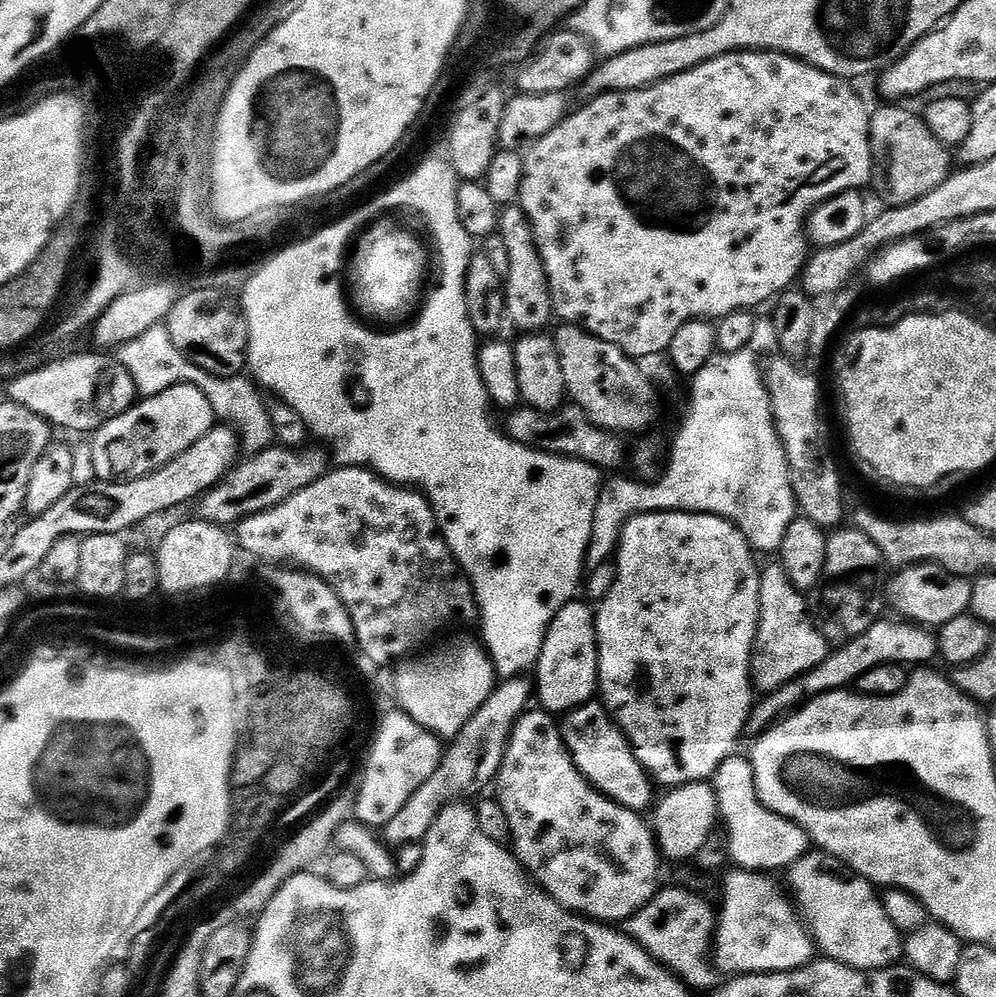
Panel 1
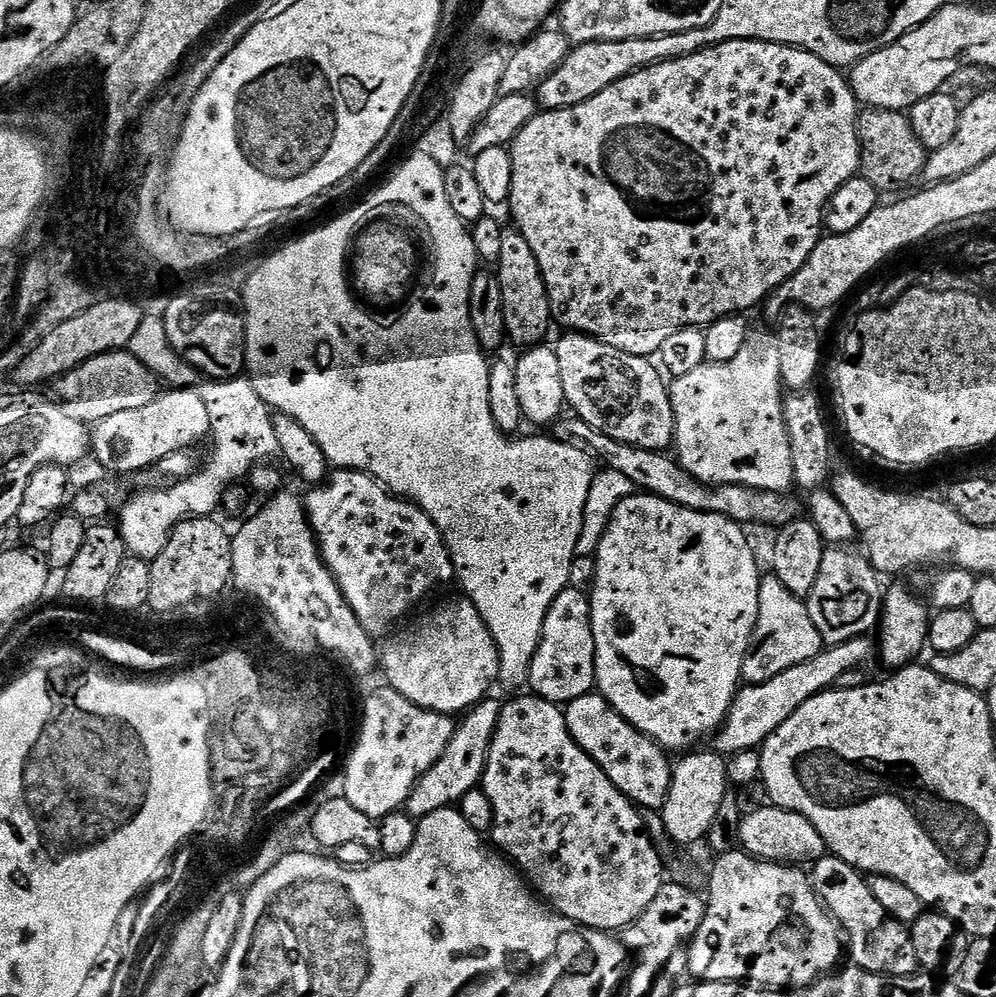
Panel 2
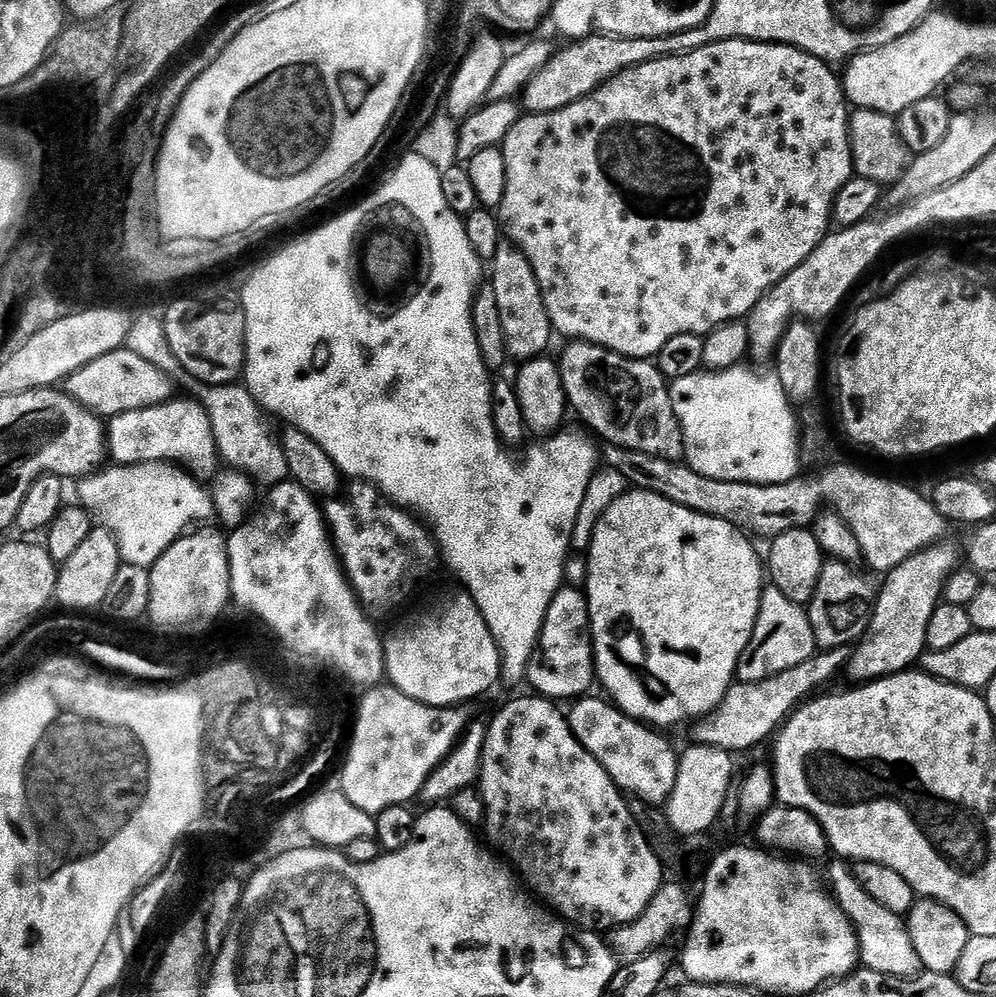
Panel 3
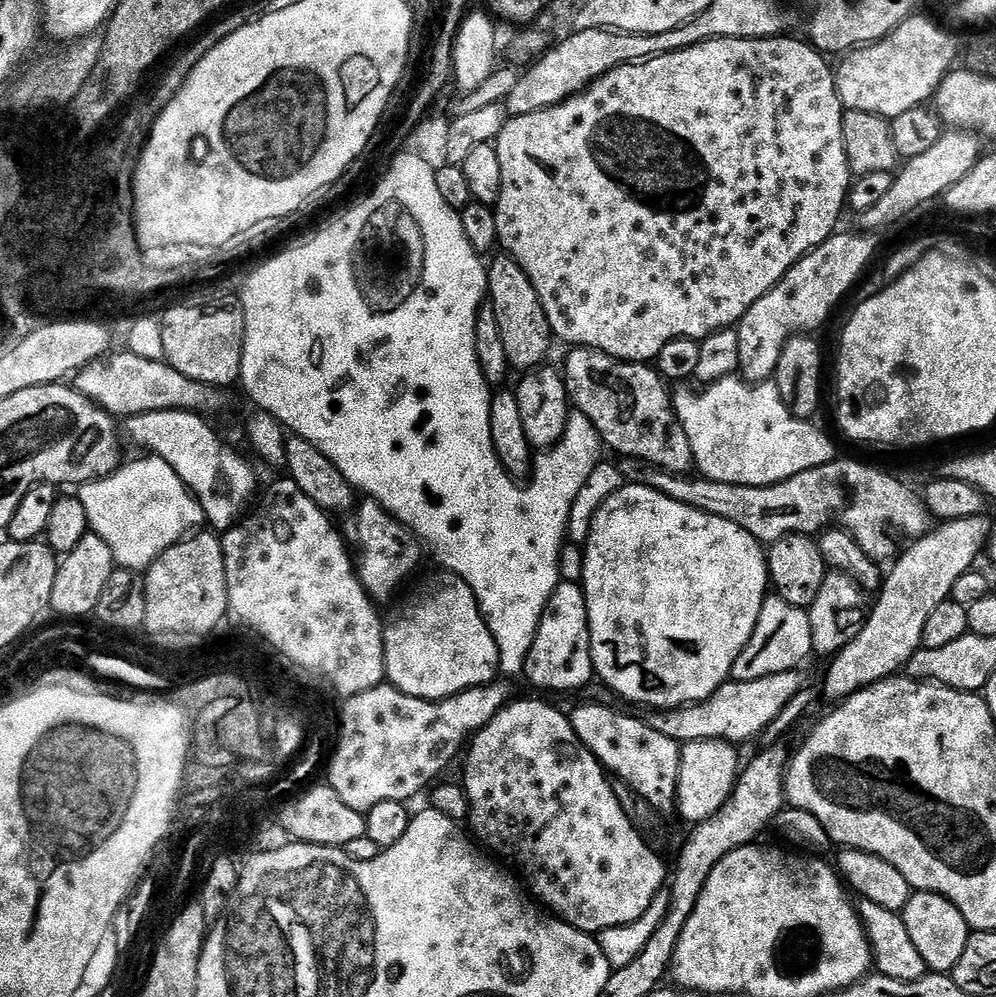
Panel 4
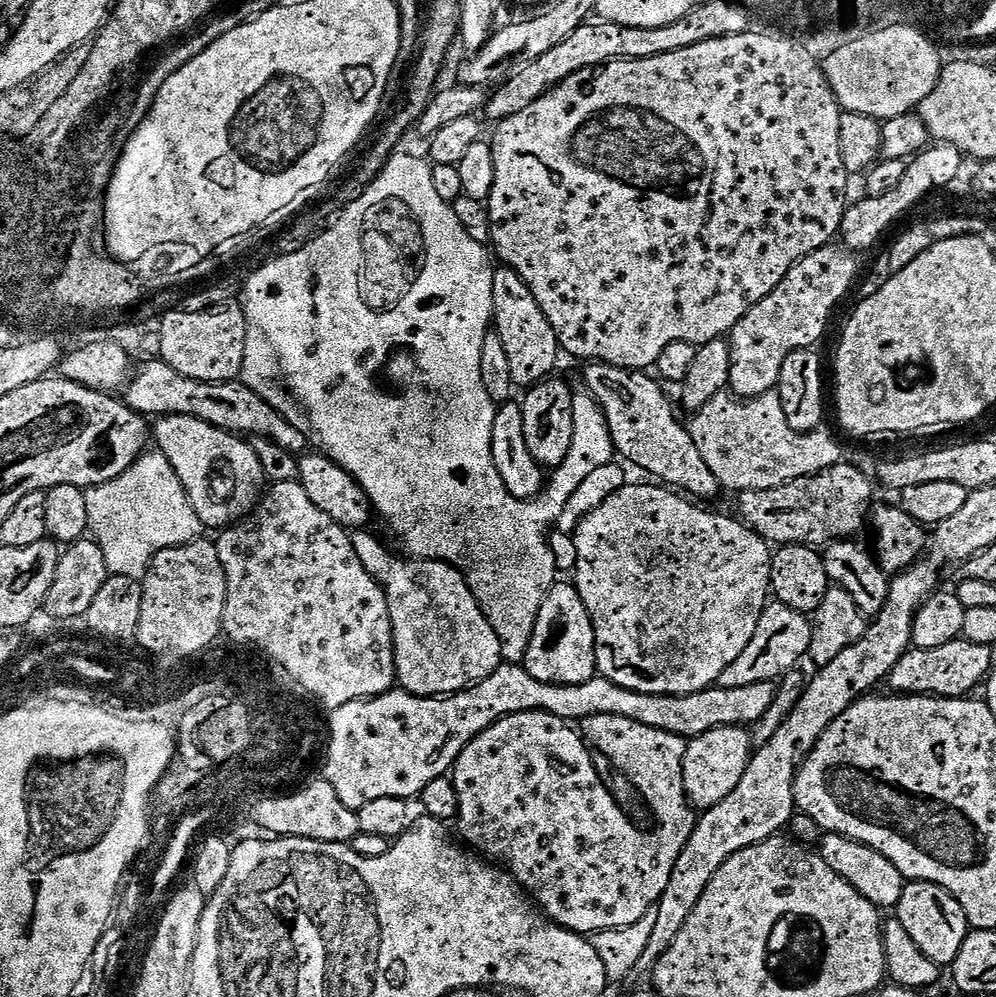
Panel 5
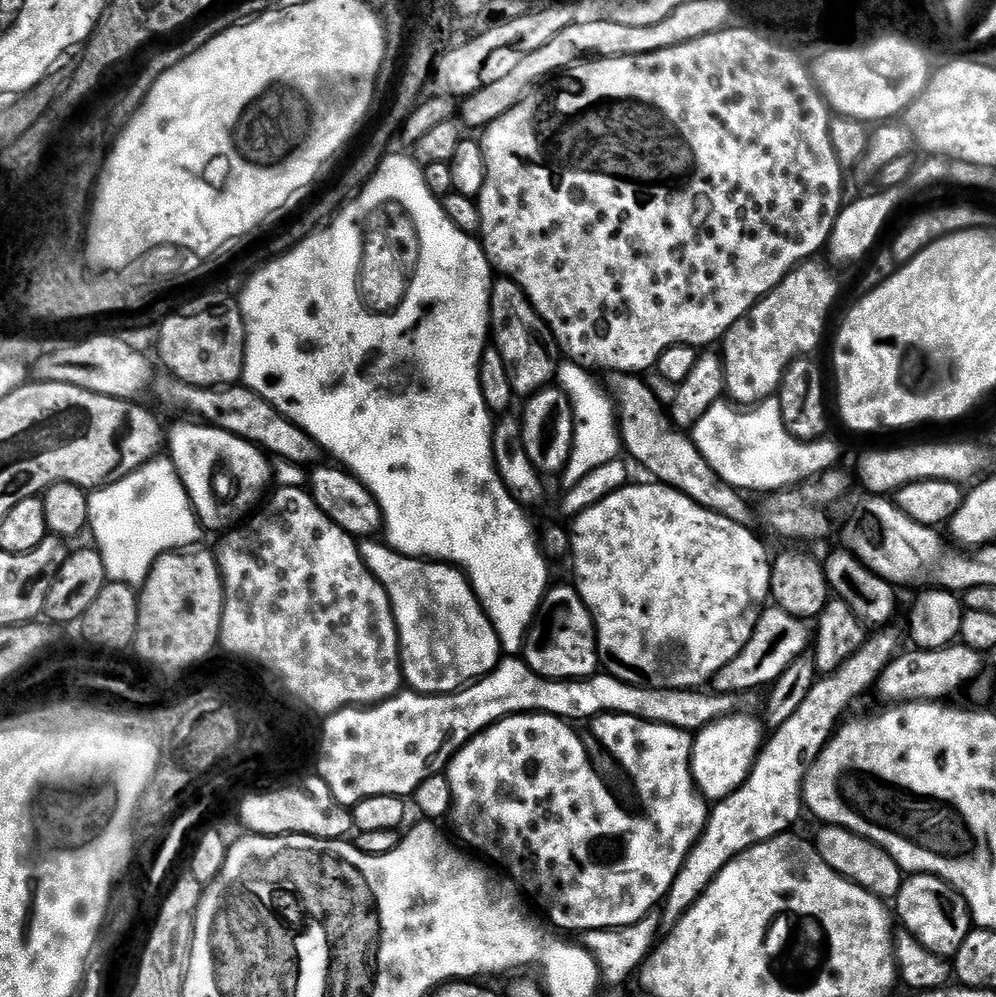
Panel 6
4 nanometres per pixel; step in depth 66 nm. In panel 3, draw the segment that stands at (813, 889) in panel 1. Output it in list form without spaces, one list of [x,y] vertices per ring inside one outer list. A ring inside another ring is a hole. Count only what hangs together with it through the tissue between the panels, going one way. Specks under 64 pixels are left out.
[[[836,863],[840,864],[829,866],[826,880],[840,908],[848,915],[848,920],[855,928],[856,937],[860,939],[863,967],[870,972],[886,974],[903,980],[919,976],[925,971],[925,967],[922,958],[918,958],[918,950],[914,950],[914,942],[910,942],[910,930],[905,917],[894,914],[894,910],[886,910],[882,902],[874,902],[874,898],[870,898],[870,894],[866,894],[856,881],[853,869],[847,863]]]

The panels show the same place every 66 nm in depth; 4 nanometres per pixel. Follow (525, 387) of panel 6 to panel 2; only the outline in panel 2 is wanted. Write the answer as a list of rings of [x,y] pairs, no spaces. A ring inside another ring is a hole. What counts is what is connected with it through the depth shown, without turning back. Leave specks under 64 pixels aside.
[[[515,226],[505,227],[502,234],[502,258],[494,266],[494,275],[498,286],[502,290],[502,315],[506,317],[506,330],[508,340],[516,343],[520,350],[527,350],[545,343],[548,336],[548,327],[553,327],[554,317],[552,307],[548,301],[546,282],[542,278],[542,270],[538,266],[538,258],[534,258],[534,252],[530,250],[526,240],[522,238],[520,231]]]

